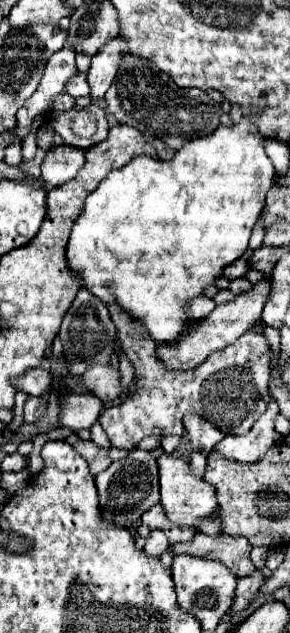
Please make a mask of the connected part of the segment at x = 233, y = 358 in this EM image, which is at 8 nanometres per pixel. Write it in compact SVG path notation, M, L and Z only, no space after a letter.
M115 303L109 307L109 313L117 327L121 349L135 365L135 375L141 377L139 389L131 399L111 409L105 409L99 417L99 423L113 447L131 451L147 435L181 437L181 419L185 413L191 411L211 421L227 435L245 435L251 429L253 421L263 415L263 409L267 407L267 383L271 375L269 363L273 355L263 333L249 329L237 339L237 343L211 353L195 369L173 371L167 369L165 363L157 357L155 339L151 339L147 327L141 325L141 321L133 319Z

